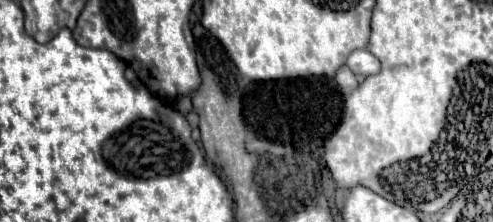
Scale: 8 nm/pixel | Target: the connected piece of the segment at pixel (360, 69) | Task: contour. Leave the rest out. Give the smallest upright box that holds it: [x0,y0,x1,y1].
[346,49,380,77]

